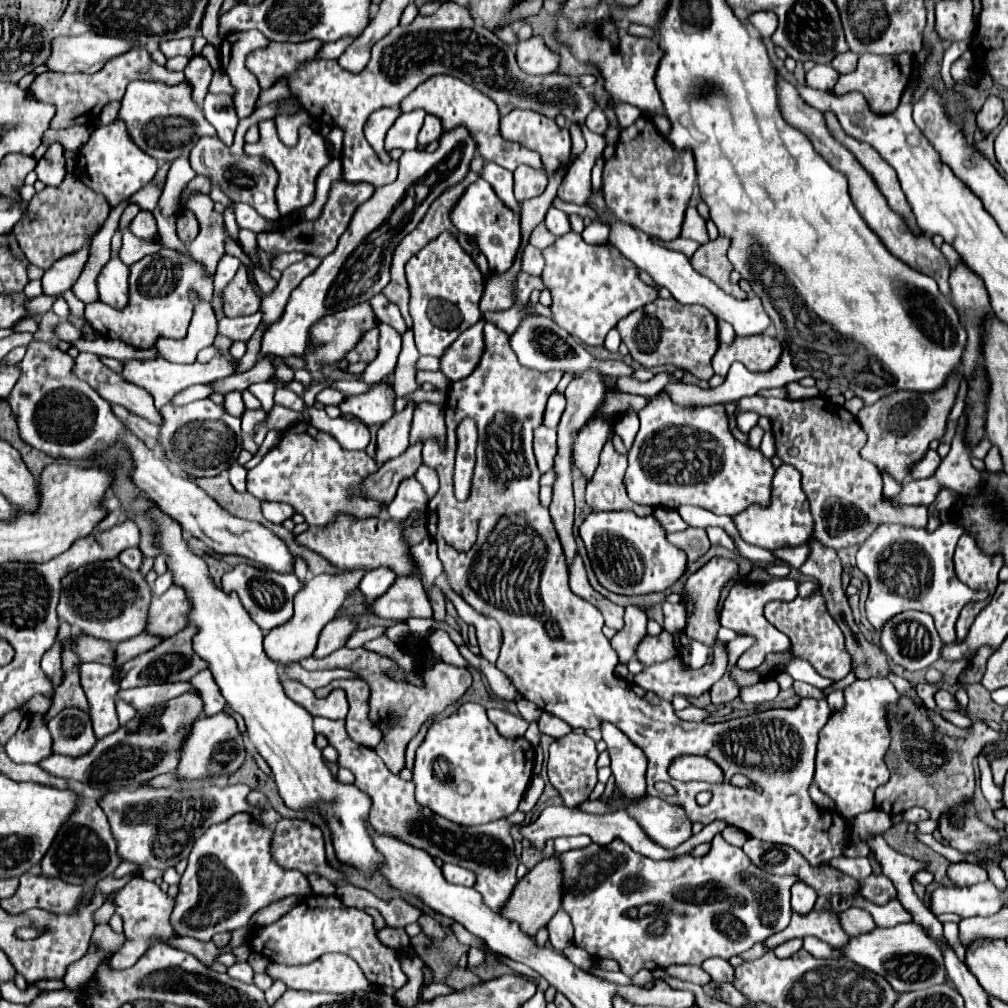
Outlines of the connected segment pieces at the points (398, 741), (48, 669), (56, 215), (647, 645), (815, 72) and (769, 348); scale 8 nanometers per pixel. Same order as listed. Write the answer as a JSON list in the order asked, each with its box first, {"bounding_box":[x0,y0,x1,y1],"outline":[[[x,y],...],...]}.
[{"bounding_box":[300,647,472,773],"outline":[[[342,647],[338,651],[334,651],[332,655],[324,657],[324,659],[316,659],[316,657],[308,657],[304,661],[300,661],[300,665],[308,671],[316,671],[316,669],[336,669],[336,667],[346,667],[358,673],[360,679],[368,681],[368,685],[372,687],[370,693],[370,717],[380,717],[378,725],[384,731],[384,741],[376,747],[376,753],[384,759],[384,763],[388,765],[388,769],[392,773],[400,773],[404,769],[404,751],[408,741],[418,733],[418,729],[422,727],[422,723],[430,717],[430,715],[438,715],[442,713],[450,703],[454,703],[456,699],[460,699],[466,689],[472,685],[472,675],[468,669],[464,667],[454,667],[448,663],[438,663],[434,665],[434,669],[420,673],[426,687],[414,687],[408,683],[396,683],[392,679],[388,679],[386,671],[392,669],[400,669],[392,659],[382,657],[378,653],[366,651],[362,647],[358,649],[348,649]]]},{"bounding_box":[42,641,64,689],"outline":[[[56,641],[42,657],[42,671],[46,673],[46,677],[52,681],[54,689],[62,683],[64,679],[64,667],[62,667],[62,649],[64,649],[64,643],[62,641]]]},{"bounding_box":[12,173,110,269],"outline":[[[68,173],[60,187],[44,187],[32,197],[30,213],[34,215],[34,219],[20,221],[12,233],[16,235],[22,251],[32,265],[50,269],[54,261],[80,249],[88,241],[88,237],[102,227],[104,219],[110,213],[110,203],[104,199],[104,195],[92,191],[78,177]]]},{"bounding_box":[636,631,680,665],"outline":[[[662,631],[660,637],[646,637],[642,647],[636,651],[636,659],[642,663],[642,665],[652,665],[652,663],[662,663],[662,661],[668,661],[672,657],[680,655],[676,651],[676,645],[674,645],[674,639],[670,633]]]},{"bounding_box":[804,65,840,89],"outline":[[[816,65],[814,69],[810,69],[806,73],[806,81],[804,85],[806,87],[812,87],[812,89],[832,89],[836,85],[836,79],[840,77],[840,73],[832,67],[832,65]]]},{"bounding_box":[712,335,782,375],"outline":[[[748,335],[736,337],[732,343],[722,343],[712,359],[712,367],[716,375],[726,375],[734,361],[746,365],[748,371],[768,371],[780,359],[782,347],[776,337],[768,335]]]}]

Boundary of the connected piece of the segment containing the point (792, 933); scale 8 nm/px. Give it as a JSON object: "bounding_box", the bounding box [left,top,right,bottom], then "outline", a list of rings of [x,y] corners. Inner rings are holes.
{"bounding_box":[762,895,852,951],"outline":[[[834,895],[830,901],[830,909],[812,911],[808,917],[800,917],[794,913],[790,925],[784,931],[768,937],[762,945],[766,947],[766,951],[774,951],[780,943],[786,943],[796,937],[802,939],[806,935],[814,935],[828,943],[830,947],[842,947],[844,943],[848,943],[848,935],[840,925],[840,913],[850,907],[852,907],[850,895]]]}

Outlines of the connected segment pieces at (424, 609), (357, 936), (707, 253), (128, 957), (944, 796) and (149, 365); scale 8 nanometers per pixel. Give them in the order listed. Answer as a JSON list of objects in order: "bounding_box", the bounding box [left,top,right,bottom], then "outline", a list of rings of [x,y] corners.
[{"bounding_box":[372,577,432,621],"outline":[[[398,577],[396,583],[378,597],[372,605],[378,617],[408,621],[410,617],[432,619],[432,607],[424,595],[422,581],[418,577]]]},{"bounding_box":[250,895,406,989],"outline":[[[336,895],[304,897],[280,921],[268,925],[266,929],[252,931],[250,947],[256,953],[266,955],[270,961],[282,963],[282,965],[306,965],[316,961],[324,953],[344,953],[344,955],[350,955],[360,965],[360,969],[364,971],[366,979],[372,985],[376,987],[390,985],[396,989],[406,985],[406,975],[400,969],[396,951],[388,949],[378,941],[372,917],[362,909],[344,905]]]},{"bounding_box":[690,237,748,299],"outline":[[[726,237],[708,241],[708,243],[700,245],[700,249],[690,257],[690,263],[700,275],[712,279],[714,283],[720,283],[720,288],[726,289],[726,293],[735,295],[737,299],[746,299],[748,294],[740,288],[738,283],[730,281],[730,273],[734,267],[726,257],[728,245],[730,245],[730,241]]]},{"bounding_box":[110,877,178,969],"outline":[[[142,877],[132,879],[124,889],[114,893],[116,899],[116,913],[122,917],[124,921],[124,935],[126,935],[126,945],[112,955],[110,965],[114,969],[128,969],[132,967],[154,943],[166,943],[168,939],[178,937],[174,927],[170,925],[170,915],[172,915],[172,907],[176,905],[174,897],[168,897],[168,893],[164,893],[156,883],[144,881]]]},{"bounding_box":[876,695,998,819],"outline":[[[900,695],[896,707],[888,707],[888,725],[892,743],[884,761],[892,775],[890,781],[876,791],[876,809],[898,815],[910,807],[924,807],[932,819],[938,819],[940,813],[974,795],[972,761],[984,749],[984,743],[998,739],[994,729],[982,721],[978,721],[972,731],[960,729],[944,721],[938,711],[916,705],[906,695]]]},{"bounding_box":[122,357,236,407],"outline":[[[214,357],[208,363],[192,363],[192,365],[176,365],[170,363],[166,359],[154,359],[154,361],[124,361],[124,371],[122,377],[144,387],[146,391],[150,391],[150,395],[154,397],[156,407],[162,407],[170,403],[172,397],[180,391],[184,391],[190,385],[198,385],[198,383],[214,383],[218,379],[224,379],[228,375],[232,375],[236,369],[236,363],[230,363],[224,357]]]}]

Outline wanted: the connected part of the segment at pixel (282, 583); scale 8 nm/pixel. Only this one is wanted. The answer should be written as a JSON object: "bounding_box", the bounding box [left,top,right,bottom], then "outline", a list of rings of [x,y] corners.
{"bounding_box":[222,563,304,633],"outline":[[[240,563],[238,567],[234,567],[230,573],[226,573],[222,577],[222,587],[224,587],[224,591],[236,591],[236,595],[240,597],[244,609],[252,617],[252,621],[264,633],[268,633],[274,627],[286,623],[294,615],[294,609],[292,609],[294,597],[304,587],[304,581],[300,581],[294,573],[282,575],[282,573],[264,569],[264,567],[252,567],[252,565]]]}

